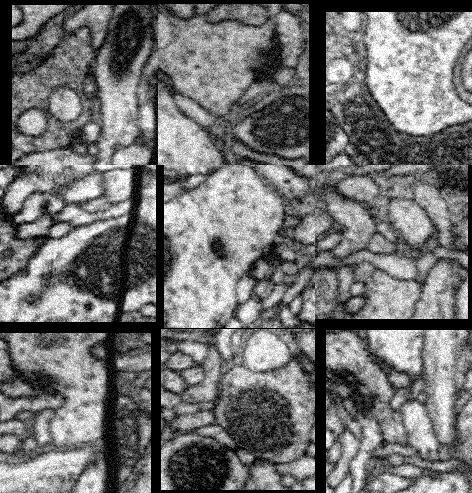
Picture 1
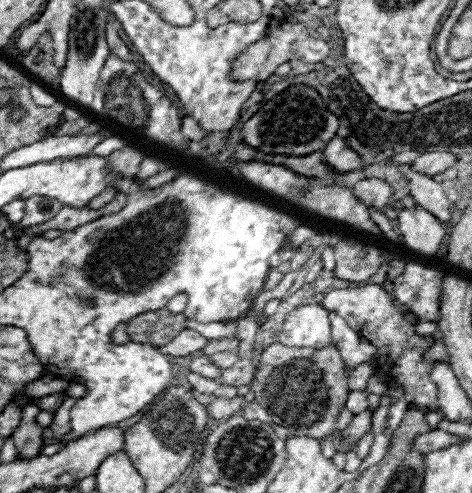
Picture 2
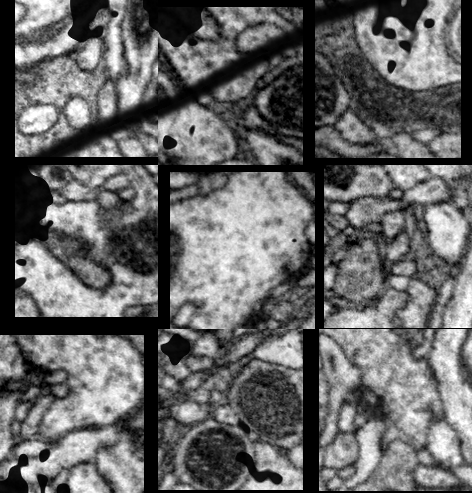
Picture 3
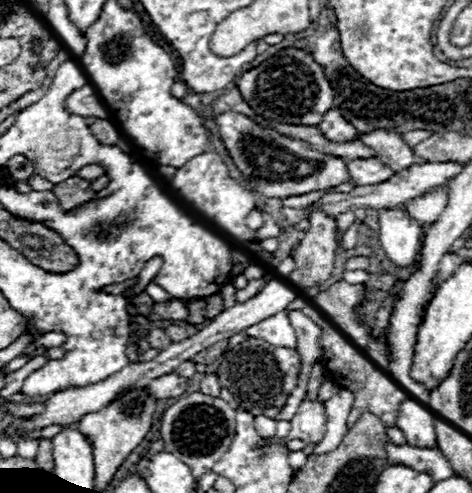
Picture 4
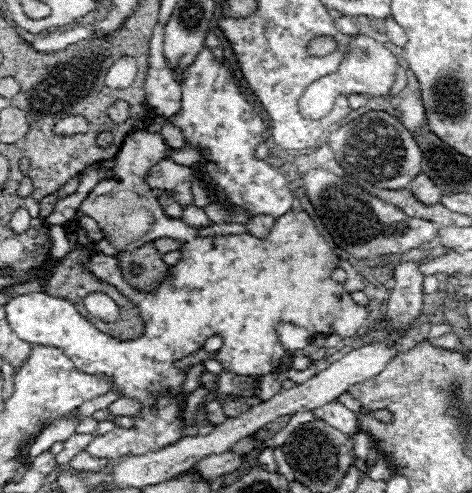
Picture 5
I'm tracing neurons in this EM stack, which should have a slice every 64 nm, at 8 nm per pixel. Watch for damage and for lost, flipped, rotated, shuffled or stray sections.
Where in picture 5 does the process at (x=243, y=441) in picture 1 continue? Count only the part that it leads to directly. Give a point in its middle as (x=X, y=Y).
(x=320, y=456)

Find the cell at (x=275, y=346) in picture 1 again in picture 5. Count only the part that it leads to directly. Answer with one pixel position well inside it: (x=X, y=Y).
(x=343, y=419)

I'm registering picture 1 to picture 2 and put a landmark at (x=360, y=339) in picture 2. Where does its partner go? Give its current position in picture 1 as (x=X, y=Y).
(x=333, y=377)

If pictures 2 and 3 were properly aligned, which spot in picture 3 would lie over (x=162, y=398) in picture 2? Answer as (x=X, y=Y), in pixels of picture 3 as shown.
(x=135, y=405)

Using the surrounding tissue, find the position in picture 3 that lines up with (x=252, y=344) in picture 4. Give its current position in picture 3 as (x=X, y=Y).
(x=264, y=370)

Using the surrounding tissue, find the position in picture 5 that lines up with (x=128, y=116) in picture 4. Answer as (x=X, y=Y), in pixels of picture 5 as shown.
(x=219, y=170)

